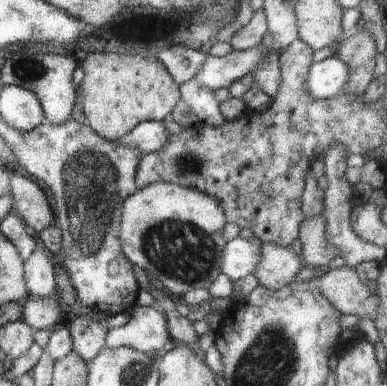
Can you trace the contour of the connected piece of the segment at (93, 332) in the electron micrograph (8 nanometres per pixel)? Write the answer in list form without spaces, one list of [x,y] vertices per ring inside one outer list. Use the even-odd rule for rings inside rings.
[[[87,315],[77,316],[71,322],[66,322],[72,335],[73,351],[78,353],[84,362],[90,363],[98,352],[105,347],[106,334],[109,329]]]

